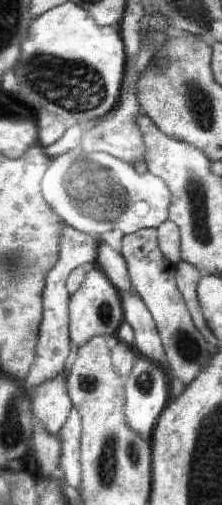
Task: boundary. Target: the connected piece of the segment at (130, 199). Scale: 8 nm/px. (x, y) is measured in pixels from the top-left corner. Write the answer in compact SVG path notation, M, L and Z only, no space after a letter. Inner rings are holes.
M69 151L66 154L54 157L52 163L49 165L49 169L46 170L46 173L43 175L41 191L44 193L45 199L48 201L50 207L65 219L65 223L68 226L83 234L95 235L96 237L100 237L105 231L112 231L112 229L116 228L120 229L124 235L134 233L142 228L157 228L168 219L169 205L171 202L170 190L168 189L167 183L162 178L150 172L138 174L138 171L134 170L132 164L126 163L106 152L82 153L78 151Z

